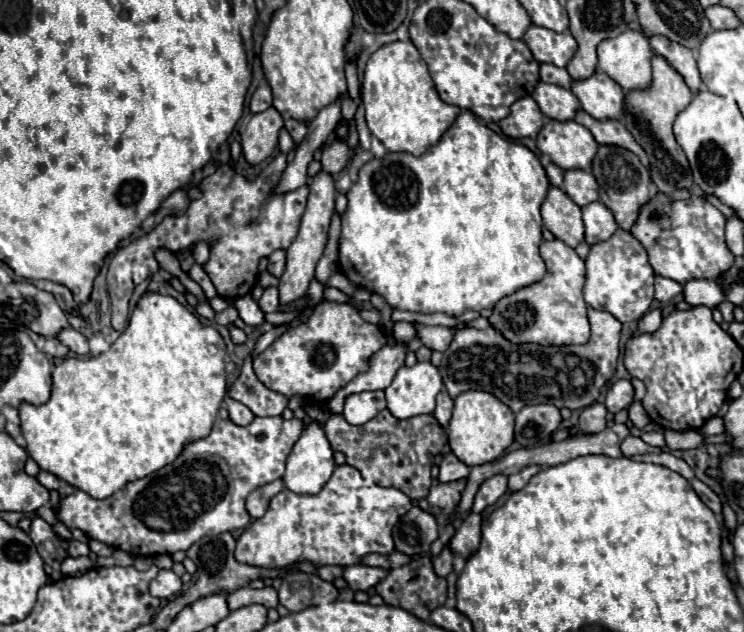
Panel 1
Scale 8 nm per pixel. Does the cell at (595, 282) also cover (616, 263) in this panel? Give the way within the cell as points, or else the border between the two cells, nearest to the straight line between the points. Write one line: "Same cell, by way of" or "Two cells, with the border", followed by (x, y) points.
Same cell, by way of (595, 276), (605, 278), (613, 282)

